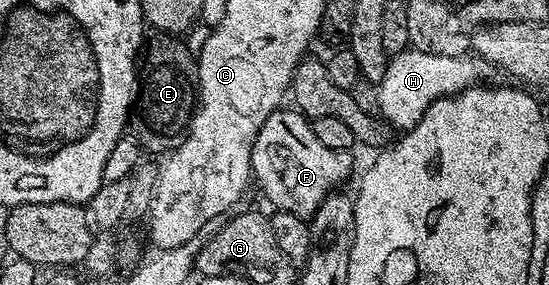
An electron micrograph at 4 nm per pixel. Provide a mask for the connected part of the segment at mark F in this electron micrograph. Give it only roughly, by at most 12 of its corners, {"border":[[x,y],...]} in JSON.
{"border":[[280,108],[251,145],[254,185],[310,219],[351,174],[298,109]]}

